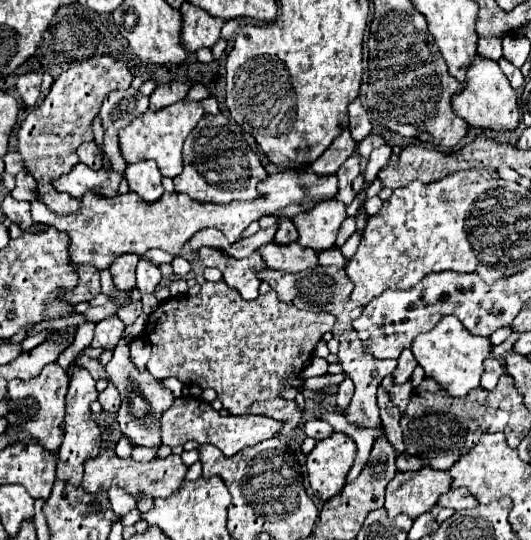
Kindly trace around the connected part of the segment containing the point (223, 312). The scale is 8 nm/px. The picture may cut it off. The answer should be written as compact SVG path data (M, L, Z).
M204 282L198 296L170 298L150 314L146 336L152 344L152 358L146 368L154 378L174 376L182 384L198 384L200 388L216 390L218 400L230 414L270 416L286 422L292 430L300 424L300 412L296 402L286 402L280 392L290 388L290 378L300 376L316 344L322 340L322 334L330 332L334 322L334 316L328 312L298 310L292 304L280 302L274 290L260 294L256 300L244 300L224 282Z

